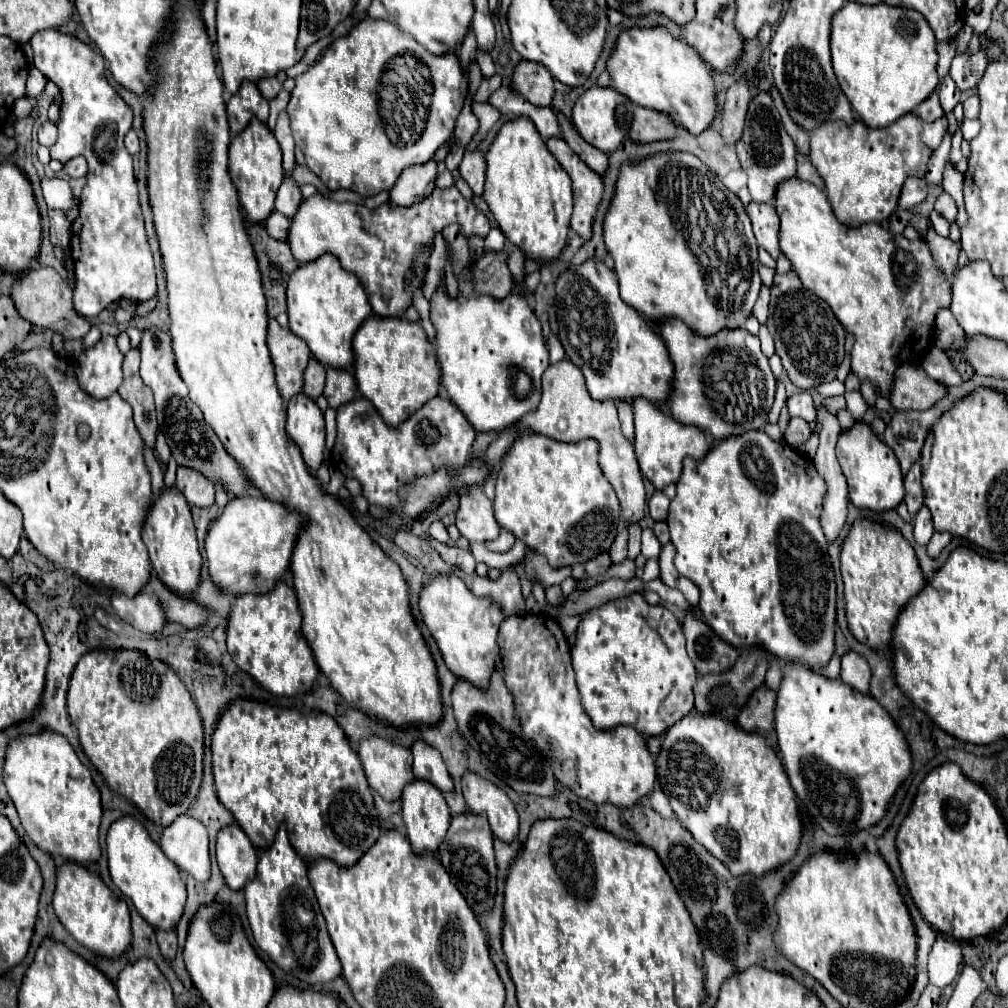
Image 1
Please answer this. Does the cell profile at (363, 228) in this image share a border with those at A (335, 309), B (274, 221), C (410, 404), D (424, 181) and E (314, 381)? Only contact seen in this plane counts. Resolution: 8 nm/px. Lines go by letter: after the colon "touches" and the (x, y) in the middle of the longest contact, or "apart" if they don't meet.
A: touches (345, 270)
B: touches (288, 229)
C: touches (386, 317)
D: touches (413, 203)
E: apart

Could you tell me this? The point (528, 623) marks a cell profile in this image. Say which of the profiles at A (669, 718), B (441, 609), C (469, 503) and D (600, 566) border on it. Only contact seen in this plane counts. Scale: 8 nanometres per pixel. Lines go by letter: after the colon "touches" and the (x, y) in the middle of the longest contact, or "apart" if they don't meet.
A: touches (584, 708)
B: touches (497, 641)
C: apart
D: apart

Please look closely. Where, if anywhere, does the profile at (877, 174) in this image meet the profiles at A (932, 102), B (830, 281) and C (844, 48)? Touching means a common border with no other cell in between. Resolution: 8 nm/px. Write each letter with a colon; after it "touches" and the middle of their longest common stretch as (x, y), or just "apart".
A: touches (920, 118)
B: touches (843, 221)
C: touches (882, 126)

